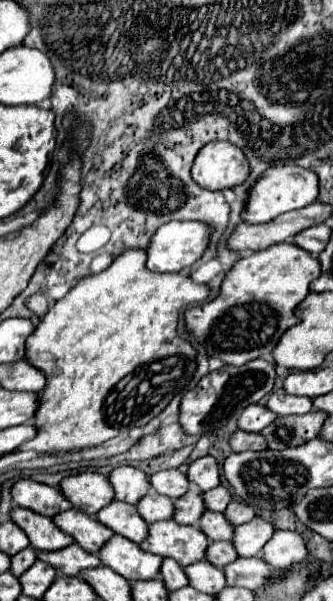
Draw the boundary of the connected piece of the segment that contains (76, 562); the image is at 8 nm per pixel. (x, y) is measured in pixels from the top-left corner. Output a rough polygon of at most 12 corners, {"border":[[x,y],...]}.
{"border":[[77,543],[37,559],[51,563],[65,575],[101,567],[97,555]]}

